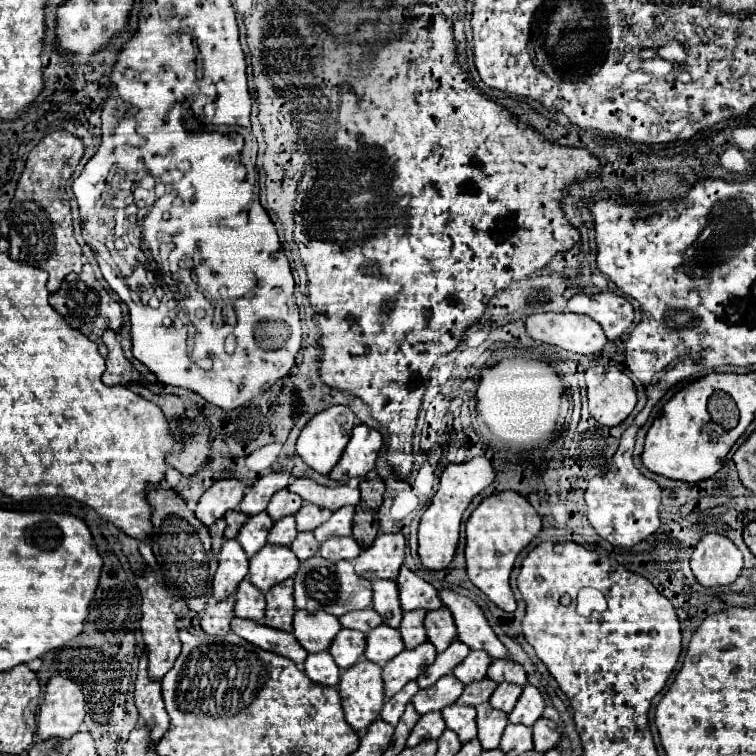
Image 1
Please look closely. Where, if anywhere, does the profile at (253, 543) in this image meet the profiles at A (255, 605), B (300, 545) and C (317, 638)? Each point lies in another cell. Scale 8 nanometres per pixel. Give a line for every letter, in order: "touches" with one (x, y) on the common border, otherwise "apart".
A: apart
B: apart
C: apart

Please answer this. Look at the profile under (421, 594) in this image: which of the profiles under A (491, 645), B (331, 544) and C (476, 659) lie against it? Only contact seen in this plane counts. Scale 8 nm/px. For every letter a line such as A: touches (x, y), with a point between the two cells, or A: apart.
A: touches (439, 598)
B: apart
C: apart

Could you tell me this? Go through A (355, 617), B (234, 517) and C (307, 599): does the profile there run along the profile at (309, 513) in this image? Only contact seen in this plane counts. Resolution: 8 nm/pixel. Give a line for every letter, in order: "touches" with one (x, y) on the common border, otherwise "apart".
A: apart
B: apart
C: apart

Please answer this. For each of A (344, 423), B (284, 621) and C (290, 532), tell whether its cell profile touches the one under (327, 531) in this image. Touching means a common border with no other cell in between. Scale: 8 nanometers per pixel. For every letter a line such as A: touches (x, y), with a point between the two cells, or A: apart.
A: apart
B: apart
C: apart

